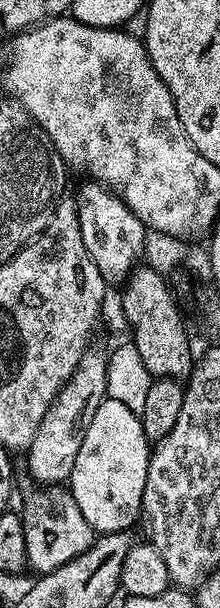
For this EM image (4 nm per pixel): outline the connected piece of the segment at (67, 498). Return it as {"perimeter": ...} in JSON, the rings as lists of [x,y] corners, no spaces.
{"perimeter":[[[45,485],[36,490],[24,501],[22,508],[24,530],[26,531],[26,555],[28,569],[36,575],[43,575],[70,563],[82,551],[91,547],[94,530],[86,523],[86,515],[78,508],[71,488],[59,485]]]}

